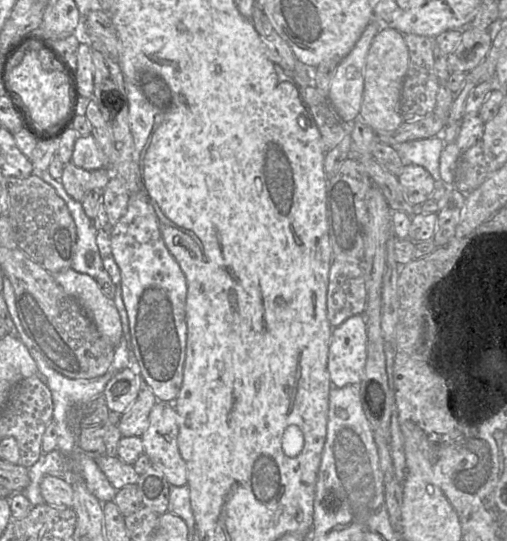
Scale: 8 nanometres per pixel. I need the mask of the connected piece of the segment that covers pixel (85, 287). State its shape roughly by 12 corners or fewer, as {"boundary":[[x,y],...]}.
{"boundary":[[72,268],[53,277],[117,347],[120,314],[95,278]]}

